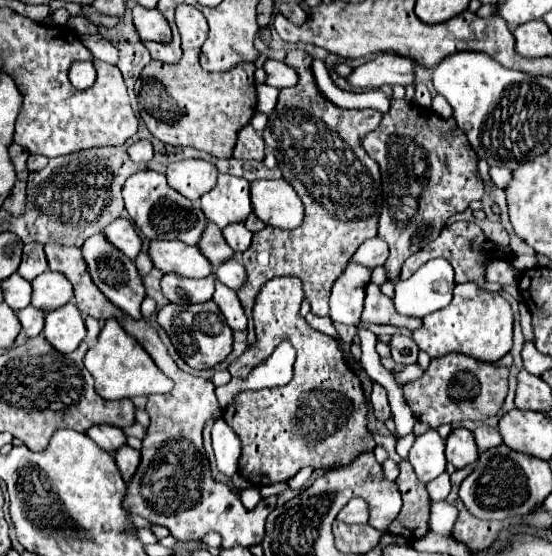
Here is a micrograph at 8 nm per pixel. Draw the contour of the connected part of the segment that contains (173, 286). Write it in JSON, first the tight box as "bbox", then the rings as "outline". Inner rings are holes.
{"bbox":[161,273,215,307],"outline":[[[167,273],[161,279],[161,289],[171,303],[187,307],[187,305],[209,301],[213,297],[213,283],[215,283],[215,277],[187,279],[187,277]]]}

